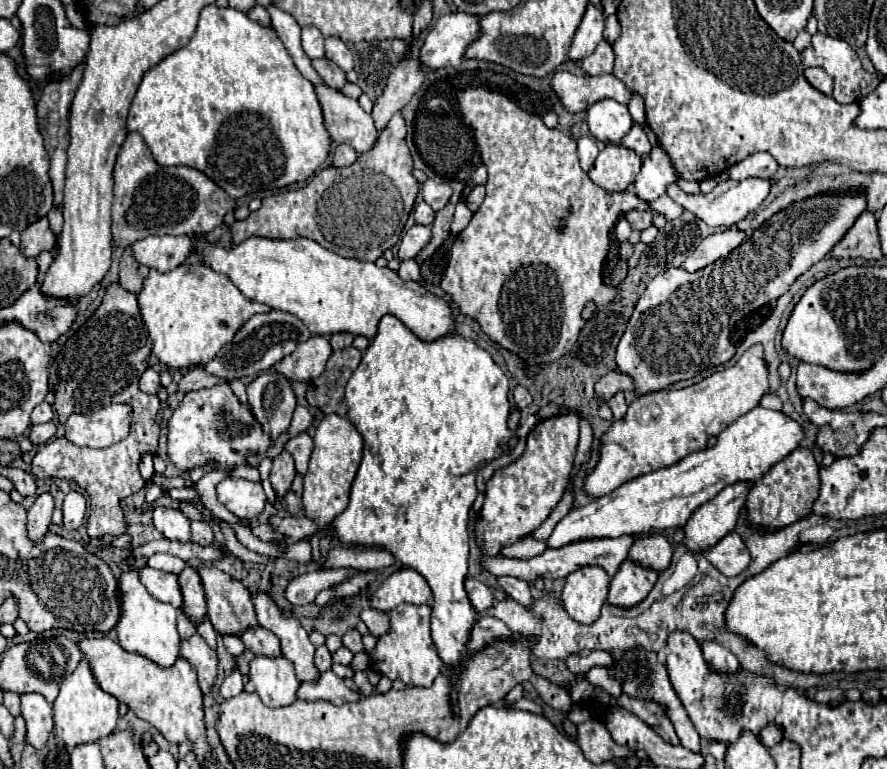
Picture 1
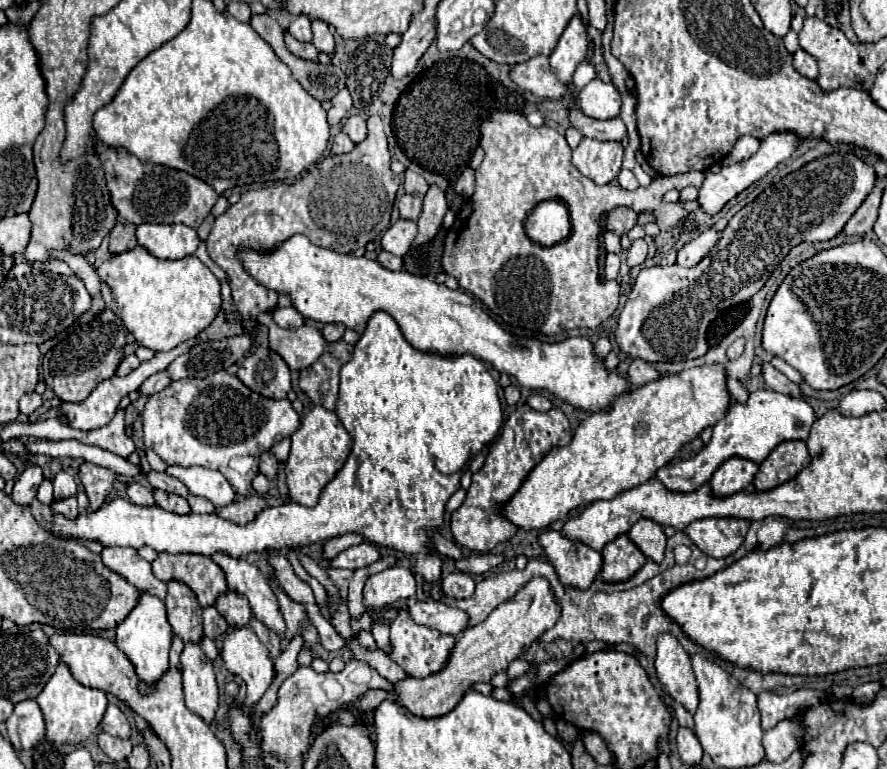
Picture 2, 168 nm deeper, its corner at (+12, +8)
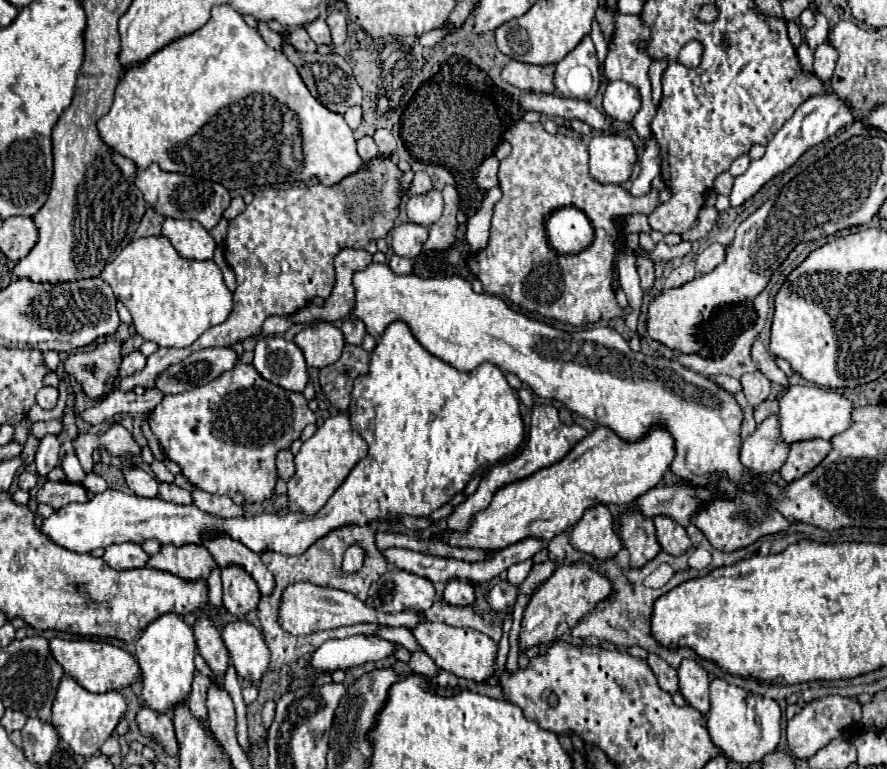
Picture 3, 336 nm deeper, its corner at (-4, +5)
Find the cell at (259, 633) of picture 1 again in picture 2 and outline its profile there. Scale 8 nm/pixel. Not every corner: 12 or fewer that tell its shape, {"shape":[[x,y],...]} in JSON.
{"shape":[[236,592],[218,598],[216,610],[232,628],[248,626],[252,610]]}

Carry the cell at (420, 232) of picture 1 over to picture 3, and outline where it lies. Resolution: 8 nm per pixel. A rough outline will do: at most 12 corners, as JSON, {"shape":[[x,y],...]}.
{"shape":[[414,223],[392,229],[392,249],[414,259],[428,229]]}

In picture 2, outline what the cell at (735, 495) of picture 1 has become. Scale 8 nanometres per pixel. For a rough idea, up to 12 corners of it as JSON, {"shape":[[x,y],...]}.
{"shape":[[730,458],[710,480],[712,494],[726,498],[752,482],[758,464]]}

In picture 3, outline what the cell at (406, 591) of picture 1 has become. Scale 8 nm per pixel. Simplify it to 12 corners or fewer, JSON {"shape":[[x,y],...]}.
{"shape":[[390,567],[366,605],[382,613],[426,611],[434,585]]}

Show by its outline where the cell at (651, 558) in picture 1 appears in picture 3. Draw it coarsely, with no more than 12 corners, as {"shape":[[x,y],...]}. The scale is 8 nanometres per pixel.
{"shape":[[672,517],[654,519],[666,553],[682,555],[692,547],[686,529]]}

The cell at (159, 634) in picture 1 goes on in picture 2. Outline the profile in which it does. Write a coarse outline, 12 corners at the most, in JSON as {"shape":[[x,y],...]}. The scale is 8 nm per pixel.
{"shape":[[140,592],[116,626],[142,692],[168,670],[164,602]]}

